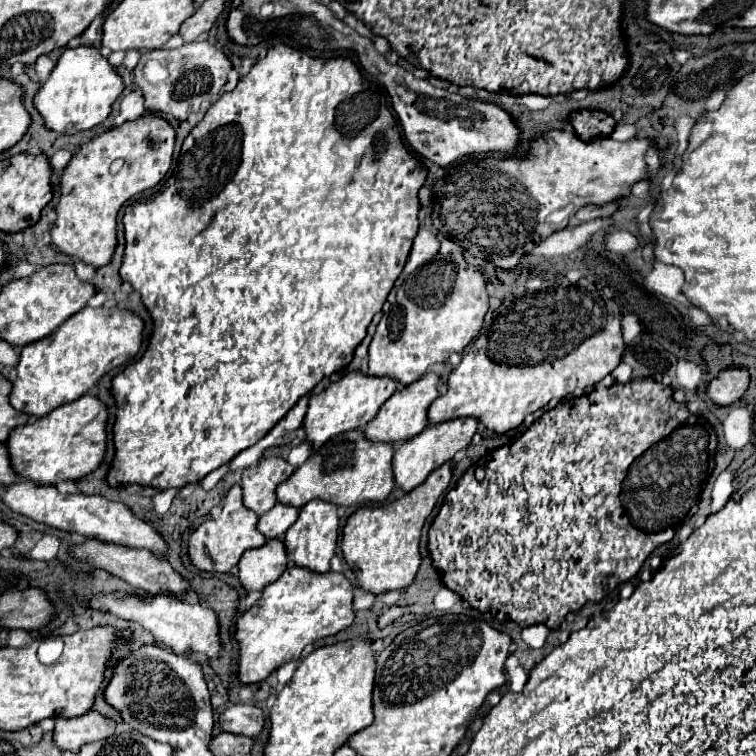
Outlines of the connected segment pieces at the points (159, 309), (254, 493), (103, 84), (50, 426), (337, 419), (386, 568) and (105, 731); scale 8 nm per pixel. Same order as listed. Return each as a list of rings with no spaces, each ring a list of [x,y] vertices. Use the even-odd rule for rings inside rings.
[[[276,45],[272,49],[268,49],[266,57],[260,59],[246,77],[242,77],[236,85],[234,91],[230,93],[224,93],[212,107],[210,111],[204,115],[204,119],[190,131],[190,135],[184,139],[184,145],[182,145],[182,151],[180,151],[180,163],[176,165],[178,169],[170,175],[170,179],[166,179],[166,187],[160,187],[160,191],[154,191],[154,195],[150,197],[144,197],[144,199],[138,199],[134,203],[130,203],[124,211],[124,237],[126,237],[126,249],[124,249],[124,261],[122,261],[122,267],[120,267],[120,277],[130,283],[134,287],[134,291],[140,293],[140,299],[146,307],[146,311],[150,313],[152,321],[154,321],[154,329],[150,333],[150,341],[148,341],[148,347],[146,347],[146,353],[142,355],[140,361],[136,361],[134,365],[128,365],[122,373],[118,373],[114,379],[112,379],[112,389],[110,393],[114,395],[116,399],[116,421],[114,421],[113,433],[115,443],[115,460],[110,465],[110,471],[106,475],[106,481],[110,487],[120,487],[120,485],[142,485],[142,487],[154,487],[154,489],[182,489],[190,483],[198,483],[200,479],[204,479],[210,471],[226,465],[228,461],[232,461],[240,451],[252,447],[256,441],[260,441],[296,403],[300,397],[308,395],[324,377],[330,377],[332,373],[336,371],[342,371],[346,369],[346,365],[352,361],[352,353],[354,349],[360,345],[360,341],[364,339],[366,335],[366,329],[372,321],[372,317],[382,309],[388,293],[392,291],[394,287],[394,281],[398,279],[398,275],[402,273],[404,265],[406,265],[406,259],[408,259],[408,253],[412,249],[412,241],[418,233],[418,211],[420,211],[420,203],[418,203],[418,189],[424,185],[426,181],[426,167],[406,149],[406,145],[402,143],[402,137],[400,137],[400,129],[396,125],[396,119],[394,115],[390,113],[388,105],[380,101],[380,93],[374,89],[374,85],[370,81],[366,81],[358,67],[350,61],[350,59],[344,59],[344,57],[336,57],[336,59],[314,59],[302,51],[296,51],[292,47],[286,47],[286,45]]]
[[[262,457],[258,465],[244,469],[242,473],[242,497],[244,505],[256,515],[264,515],[276,505],[276,485],[292,475],[294,467],[282,457]]]
[[[94,47],[66,49],[52,69],[48,81],[34,95],[34,107],[42,115],[46,129],[74,135],[100,125],[110,115],[112,103],[122,89],[124,85],[120,75]]]
[[[84,395],[84,397],[76,399],[74,403],[62,405],[56,411],[50,411],[48,415],[36,419],[34,423],[26,423],[22,427],[16,427],[8,435],[8,441],[6,441],[6,449],[8,449],[12,469],[22,479],[30,479],[38,485],[54,485],[58,481],[80,479],[80,477],[88,475],[90,471],[94,471],[98,467],[98,463],[104,457],[104,449],[106,449],[106,415],[108,415],[108,411],[106,411],[102,401],[98,401],[96,397]]]
[[[356,371],[356,373],[344,375],[336,383],[330,383],[318,395],[312,395],[308,401],[304,423],[302,423],[306,431],[306,441],[312,443],[312,451],[316,453],[334,435],[354,431],[354,429],[364,429],[366,423],[376,417],[376,411],[382,407],[382,403],[396,391],[396,387],[398,385],[394,379],[370,377],[362,371]]]
[[[444,463],[442,467],[432,471],[422,485],[418,485],[404,497],[384,505],[362,507],[348,517],[342,529],[342,555],[348,567],[354,571],[356,585],[360,585],[362,591],[372,595],[402,591],[414,581],[420,567],[420,531],[438,497],[446,491],[450,477],[452,463]]]
[[[86,711],[80,717],[72,719],[56,719],[54,725],[54,745],[60,751],[78,751],[84,743],[108,739],[116,729],[116,723],[100,713]]]

